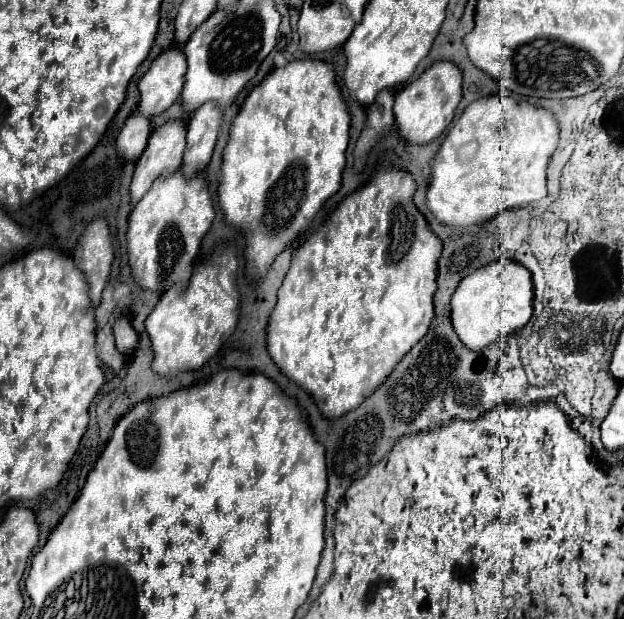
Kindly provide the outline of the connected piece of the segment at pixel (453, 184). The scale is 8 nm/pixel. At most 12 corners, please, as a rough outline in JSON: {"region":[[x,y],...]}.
{"region":[[478,98],[430,162],[430,212],[466,228],[546,196],[560,126]]}

